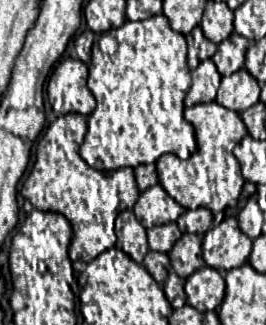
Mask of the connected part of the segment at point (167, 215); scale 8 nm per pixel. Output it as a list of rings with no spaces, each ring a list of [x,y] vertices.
[[[160,184],[144,190],[132,210],[140,224],[144,224],[146,228],[176,222],[176,218],[184,212],[184,208],[174,202]]]

